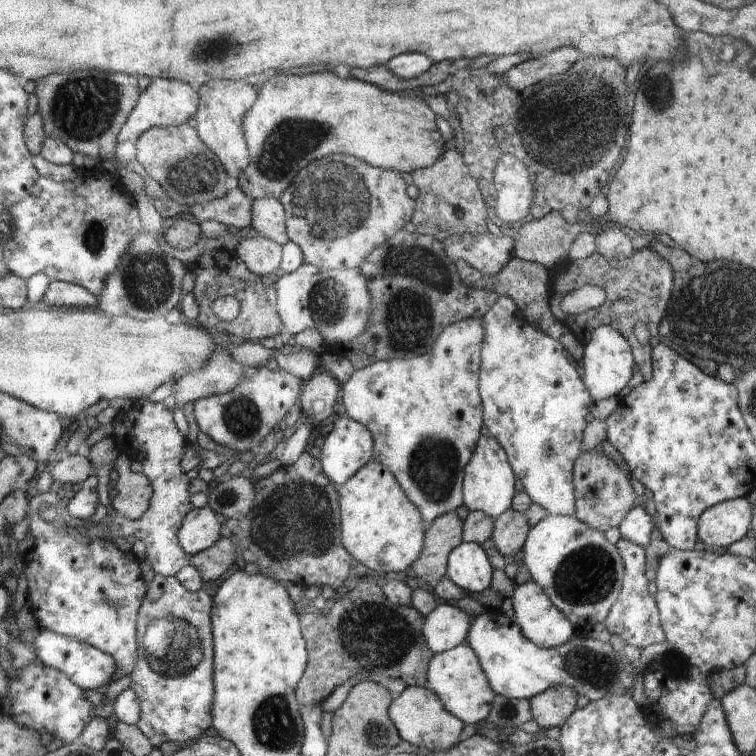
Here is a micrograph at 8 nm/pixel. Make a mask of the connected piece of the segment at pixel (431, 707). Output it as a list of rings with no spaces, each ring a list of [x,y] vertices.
[[[407,686],[398,698],[392,700],[389,706],[389,716],[406,742],[420,746],[424,750],[430,750],[432,753],[448,751],[449,748],[456,746],[460,732],[464,728],[464,721],[454,716],[442,704],[437,693],[432,692],[428,686]]]

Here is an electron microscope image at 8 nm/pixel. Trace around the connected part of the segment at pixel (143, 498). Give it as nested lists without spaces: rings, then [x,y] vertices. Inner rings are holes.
[[[123,453],[116,460],[114,482],[119,493],[112,500],[112,506],[118,514],[141,519],[153,506],[155,488],[146,473],[130,469],[132,459]]]

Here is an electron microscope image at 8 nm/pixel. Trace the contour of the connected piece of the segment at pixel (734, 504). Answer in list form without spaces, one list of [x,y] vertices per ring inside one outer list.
[[[744,497],[715,504],[700,516],[698,538],[712,549],[726,548],[751,530],[750,518],[750,504]]]

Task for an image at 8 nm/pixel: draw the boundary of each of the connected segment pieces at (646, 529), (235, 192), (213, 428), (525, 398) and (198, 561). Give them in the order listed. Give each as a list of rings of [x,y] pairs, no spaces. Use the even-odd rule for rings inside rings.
[[[640,505],[630,510],[618,527],[622,539],[647,547],[652,538],[654,522],[646,508]]]
[[[239,186],[230,190],[221,199],[214,199],[214,206],[208,206],[208,220],[217,220],[226,226],[234,226],[238,230],[252,223],[253,198],[249,197]]]
[[[259,367],[250,376],[246,374],[243,381],[230,392],[198,399],[194,404],[195,420],[199,430],[214,442],[232,451],[247,453],[256,448],[274,426],[287,418],[288,410],[296,404],[302,389],[300,380],[292,373]]]
[[[499,296],[496,304],[482,318],[484,320],[485,338],[482,347],[481,397],[485,407],[486,432],[501,443],[501,447],[508,454],[509,463],[513,465],[513,471],[517,472],[518,478],[524,486],[524,491],[534,503],[543,506],[549,515],[572,516],[576,511],[576,488],[572,488],[572,466],[574,466],[576,459],[582,452],[582,432],[585,432],[587,427],[586,416],[588,416],[590,406],[592,406],[591,394],[588,394],[589,389],[586,388],[585,382],[582,382],[578,370],[564,356],[564,348],[562,348],[560,341],[542,334],[540,330],[536,330],[536,327],[532,328],[526,322],[524,322],[524,328],[522,328],[522,322],[514,316],[514,312],[516,312],[514,300],[509,296]]]
[[[227,537],[217,540],[212,547],[197,552],[190,557],[190,565],[195,566],[200,572],[204,581],[218,580],[236,558],[236,548]]]

